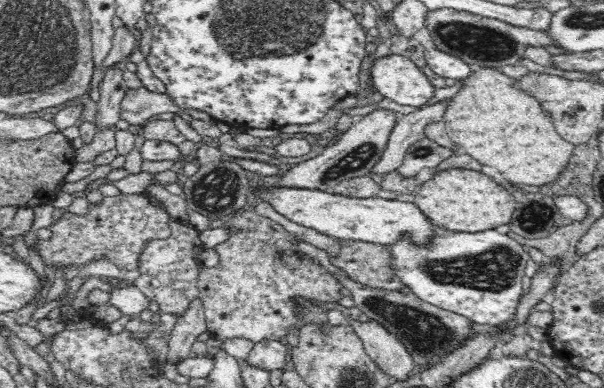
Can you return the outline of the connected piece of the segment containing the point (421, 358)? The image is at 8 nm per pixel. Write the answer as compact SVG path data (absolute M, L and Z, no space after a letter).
M332 274L340 283L342 283L342 288L350 290L352 293L352 299L355 302L355 306L358 307L363 313L368 314L371 320L378 322L382 327L386 328L388 332L396 336L396 338L406 347L406 350L411 354L413 361L418 366L422 366L423 370L428 370L430 366L434 365L436 362L440 362L446 354L454 352L458 346L462 346L468 338L472 338L476 333L476 330L472 328L474 322L470 321L468 318L462 317L460 314L455 314L454 312L443 310L439 306L434 306L429 302L424 302L421 298L418 298L415 294L402 293L400 291L393 290L382 290L377 288L372 288L364 284L360 284L344 275Z

